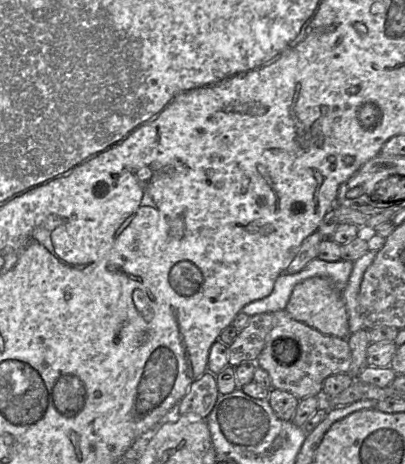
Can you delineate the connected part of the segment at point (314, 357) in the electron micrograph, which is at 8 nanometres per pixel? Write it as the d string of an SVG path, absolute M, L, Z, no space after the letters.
M285 310L270 313L273 315L272 328L255 363L269 374L273 389L289 392L299 400L309 396L323 397L322 387L327 377L340 373L349 374L351 352L347 339L322 334L309 325L293 319Z

